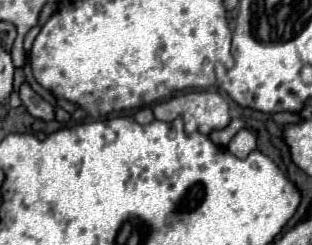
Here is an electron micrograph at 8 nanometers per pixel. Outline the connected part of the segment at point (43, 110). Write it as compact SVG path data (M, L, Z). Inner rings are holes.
M24 82L24 84L20 86L20 98L22 98L26 110L28 110L34 118L42 118L42 120L52 120L52 118L54 118L54 108L52 108L52 104L50 104L46 98L42 98L40 94L36 94L36 92L30 88L30 84Z

